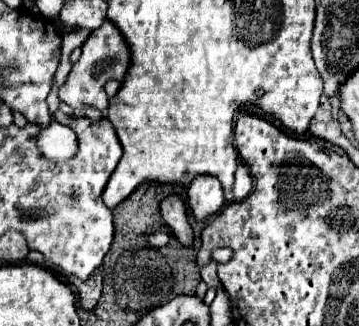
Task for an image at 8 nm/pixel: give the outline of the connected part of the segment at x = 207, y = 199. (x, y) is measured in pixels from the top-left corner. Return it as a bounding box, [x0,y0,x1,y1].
[188,173,224,219]

